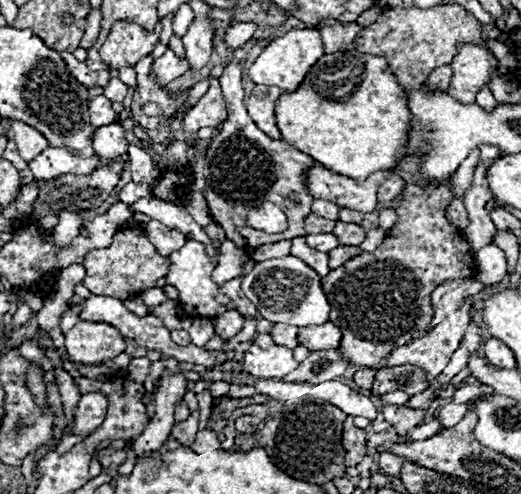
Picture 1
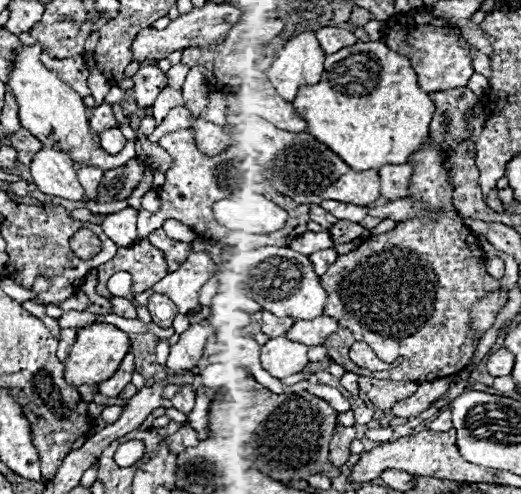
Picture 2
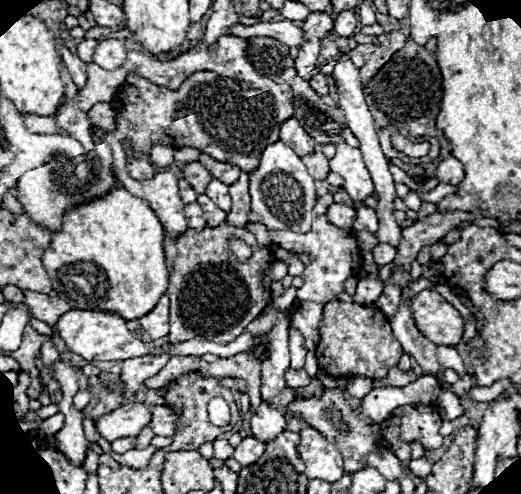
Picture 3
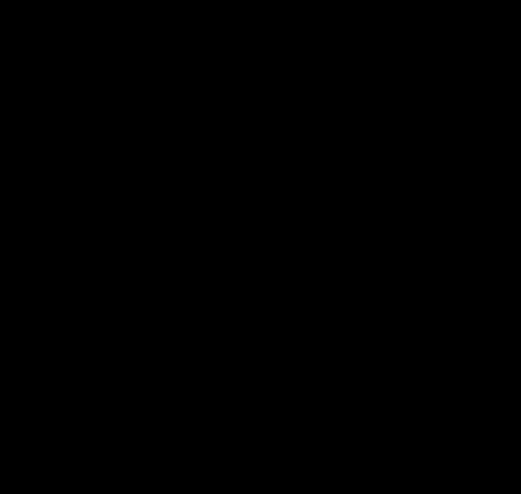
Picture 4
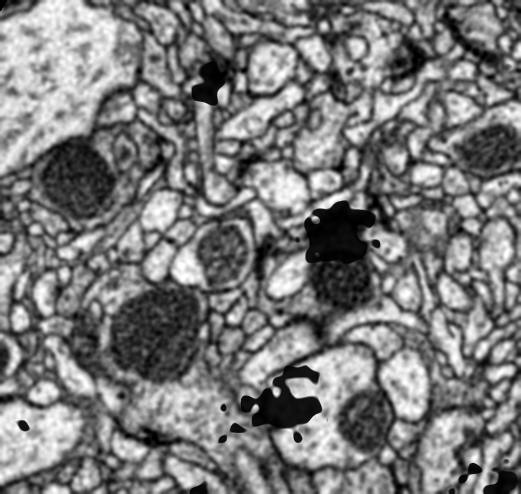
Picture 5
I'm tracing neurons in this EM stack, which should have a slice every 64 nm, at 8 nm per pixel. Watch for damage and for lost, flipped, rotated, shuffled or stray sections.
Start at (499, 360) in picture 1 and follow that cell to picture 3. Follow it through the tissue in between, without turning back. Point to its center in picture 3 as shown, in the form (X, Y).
(200, 0)

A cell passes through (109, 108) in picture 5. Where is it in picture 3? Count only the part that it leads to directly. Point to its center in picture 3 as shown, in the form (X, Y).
(451, 170)

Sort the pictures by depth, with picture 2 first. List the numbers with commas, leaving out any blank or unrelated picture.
2, 5, 1, 3

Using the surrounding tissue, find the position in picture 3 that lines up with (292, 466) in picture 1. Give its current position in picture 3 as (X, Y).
(436, 89)

